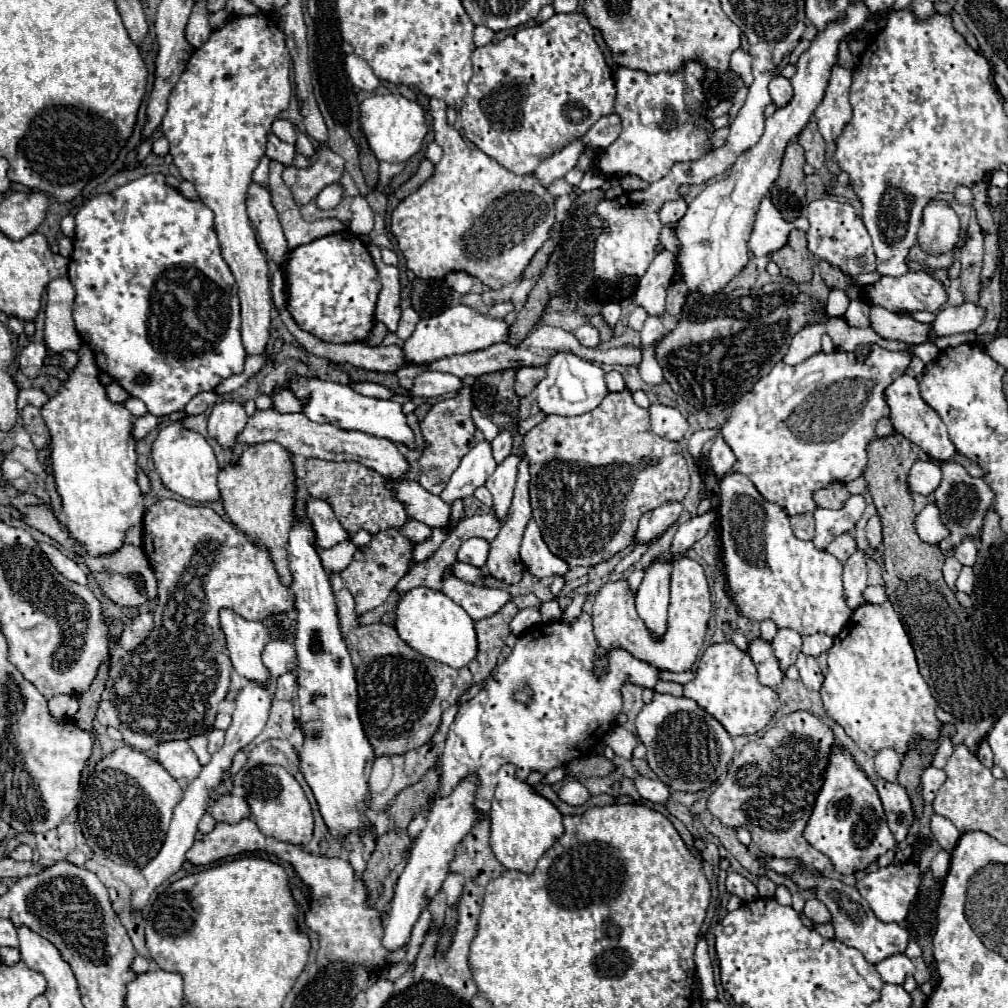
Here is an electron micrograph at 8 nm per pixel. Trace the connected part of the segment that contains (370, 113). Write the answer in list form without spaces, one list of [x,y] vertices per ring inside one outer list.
[[[400,93],[372,95],[360,105],[360,125],[368,139],[372,153],[380,161],[408,161],[414,153],[420,151],[422,141],[426,137],[426,119],[424,111],[416,101],[402,97]]]

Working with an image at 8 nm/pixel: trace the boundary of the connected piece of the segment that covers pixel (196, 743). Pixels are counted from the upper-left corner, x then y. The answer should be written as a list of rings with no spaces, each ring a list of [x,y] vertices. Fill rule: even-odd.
[[[196,735],[196,737],[190,737],[188,739],[188,745],[194,749],[194,753],[198,755],[198,759],[200,759],[200,765],[206,765],[206,763],[210,763],[210,753],[208,753],[208,739],[204,737],[204,735]]]

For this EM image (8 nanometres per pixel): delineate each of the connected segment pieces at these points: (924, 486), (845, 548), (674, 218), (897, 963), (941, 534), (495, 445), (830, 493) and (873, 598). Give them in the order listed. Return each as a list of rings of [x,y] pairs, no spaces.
[[[916,461],[908,475],[910,491],[920,493],[920,495],[930,495],[940,485],[940,477],[942,477],[942,471],[936,463]]]
[[[842,533],[826,547],[826,551],[832,553],[840,563],[844,563],[856,551],[856,541],[848,533]]]
[[[678,199],[678,201],[666,201],[660,209],[660,221],[666,225],[666,227],[674,227],[686,213],[688,205],[684,199]]]
[[[892,955],[892,957],[884,959],[884,961],[880,961],[876,965],[876,969],[878,969],[878,973],[880,973],[880,977],[882,977],[884,983],[902,985],[904,979],[908,975],[912,975],[914,965],[912,965],[912,961],[906,955]]]
[[[928,503],[916,517],[916,529],[922,541],[926,543],[940,543],[946,535],[948,529],[940,521],[940,511],[934,503]]]
[[[500,429],[500,433],[492,441],[492,453],[494,453],[494,459],[498,463],[502,463],[512,453],[512,441],[514,441],[512,431],[510,429]]]
[[[834,483],[822,491],[818,491],[814,495],[814,501],[818,503],[818,507],[828,507],[828,509],[838,509],[842,507],[842,503],[850,497],[850,493],[846,491],[846,485],[842,483]]]
[[[868,585],[862,595],[868,603],[884,603],[886,601],[886,591],[880,585]]]

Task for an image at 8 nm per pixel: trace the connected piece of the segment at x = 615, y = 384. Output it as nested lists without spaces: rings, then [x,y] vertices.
[[[618,371],[606,373],[606,385],[608,385],[608,391],[622,391],[626,387],[624,377]]]

